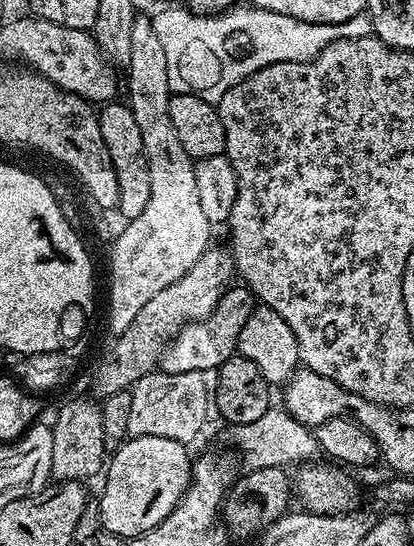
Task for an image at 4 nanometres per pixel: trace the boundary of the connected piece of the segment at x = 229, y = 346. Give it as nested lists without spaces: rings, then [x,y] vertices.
[[[245,286],[227,288],[216,310],[212,310],[207,320],[194,320],[190,324],[185,324],[177,338],[166,347],[160,361],[161,371],[168,374],[213,373],[228,357],[237,353],[240,330],[255,307],[256,297],[249,288]]]

